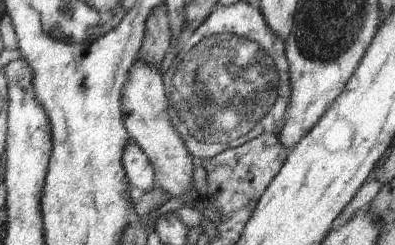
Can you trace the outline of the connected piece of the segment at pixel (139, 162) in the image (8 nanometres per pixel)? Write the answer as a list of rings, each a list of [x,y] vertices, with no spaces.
[[[132,140],[123,148],[123,169],[129,179],[129,187],[133,185],[136,192],[147,193],[157,187],[154,167],[146,153]]]

